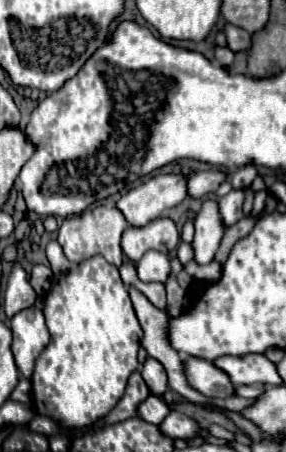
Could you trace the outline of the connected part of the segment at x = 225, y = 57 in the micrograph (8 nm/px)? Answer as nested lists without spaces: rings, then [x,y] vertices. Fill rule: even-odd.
[[[215,46],[215,58],[225,68],[231,68],[231,64],[233,64],[233,52],[229,46]]]

